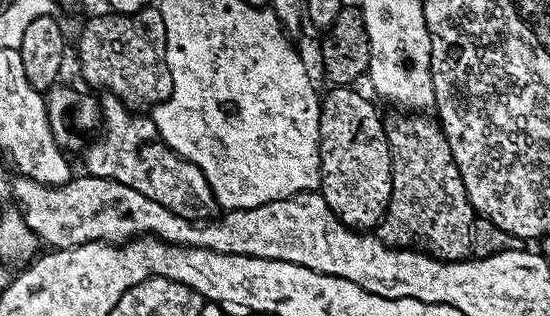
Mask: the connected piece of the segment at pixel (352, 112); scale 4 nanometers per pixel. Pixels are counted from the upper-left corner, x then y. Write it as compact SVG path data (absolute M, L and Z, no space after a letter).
M333 87L330 92L320 98L321 100L321 122L319 123L319 139L321 140L321 183L319 192L325 198L331 208L333 214L350 229L358 231L369 231L376 228L380 224L382 218L385 217L385 209L388 207L388 200L391 199L392 189L392 155L389 154L389 135L387 132L386 122L381 121L381 117L377 114L377 109L364 97L361 93L356 93L356 88L353 87Z

